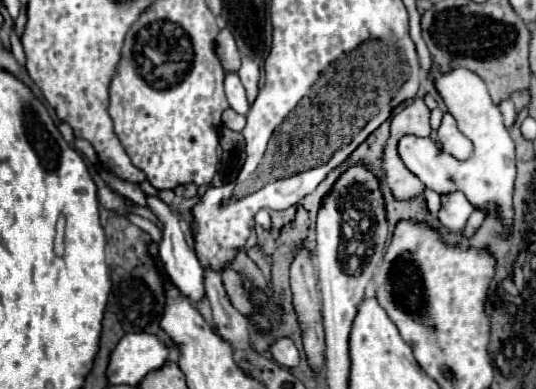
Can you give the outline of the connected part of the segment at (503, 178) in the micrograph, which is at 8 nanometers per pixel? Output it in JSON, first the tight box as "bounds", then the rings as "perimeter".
{"bounds":[398,68,516,238],"perimeter":[[[456,68],[448,74],[438,74],[434,82],[444,104],[448,106],[448,112],[452,112],[454,118],[458,120],[462,134],[466,134],[474,144],[474,152],[468,160],[460,162],[448,153],[445,156],[429,137],[404,136],[398,142],[398,154],[406,164],[406,168],[412,174],[416,174],[426,188],[438,192],[440,196],[452,192],[464,192],[468,202],[476,210],[490,212],[490,208],[494,208],[494,216],[502,222],[506,238],[512,234],[512,224],[514,224],[512,192],[516,180],[516,156],[514,156],[514,142],[502,122],[502,114],[498,106],[492,102],[486,84],[466,68]]]}

